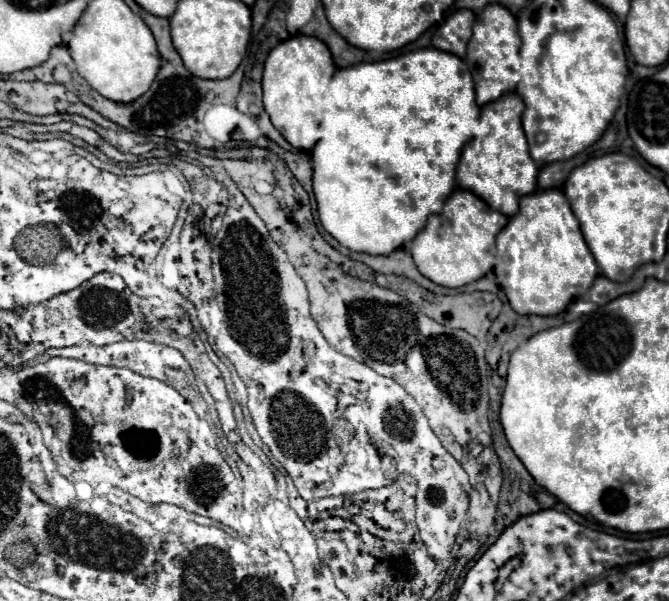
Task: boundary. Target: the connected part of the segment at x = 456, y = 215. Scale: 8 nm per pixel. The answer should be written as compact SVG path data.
M456 190L444 204L440 214L432 214L428 218L426 228L412 242L412 258L420 272L446 288L466 286L484 274L488 274L494 266L496 258L496 234L506 226L508 218L496 210L490 210L484 200L468 190Z

